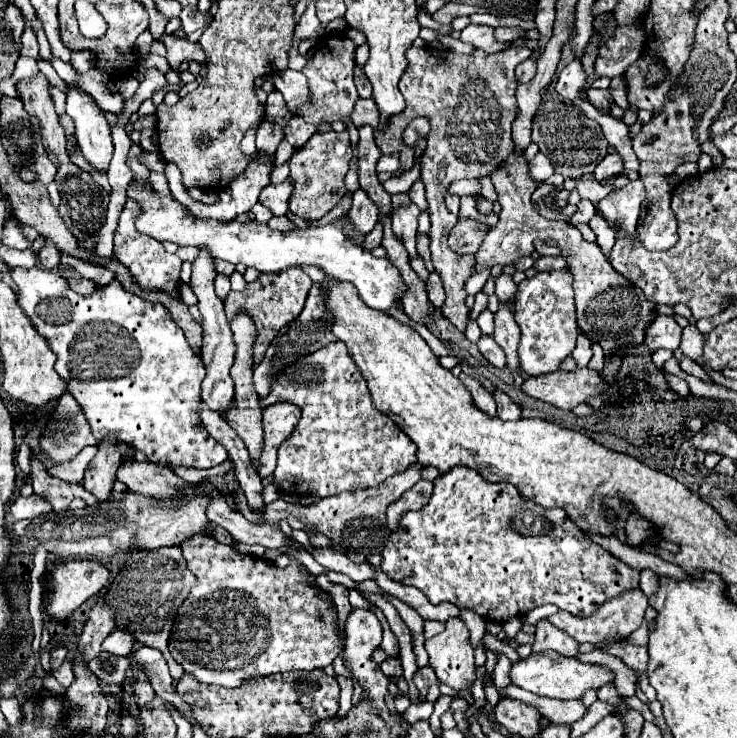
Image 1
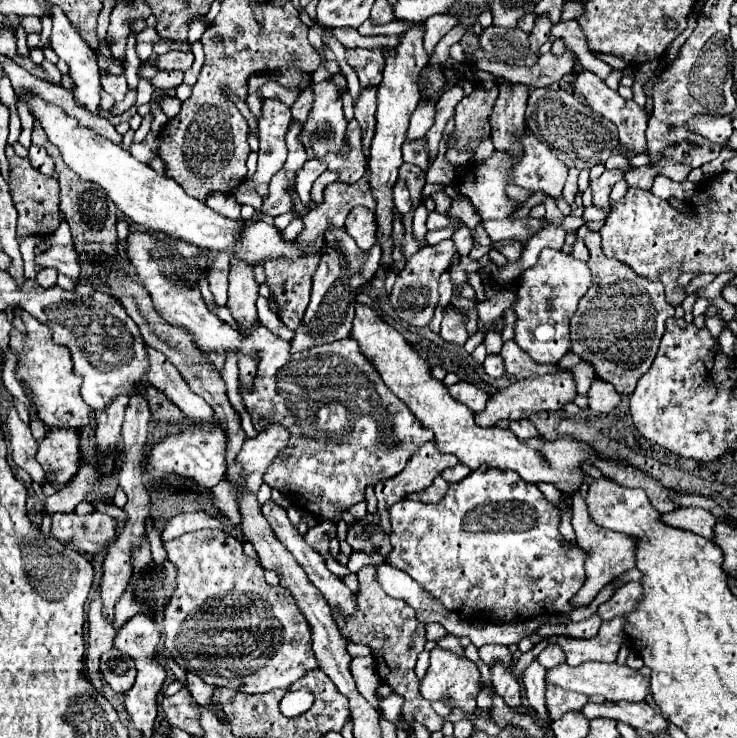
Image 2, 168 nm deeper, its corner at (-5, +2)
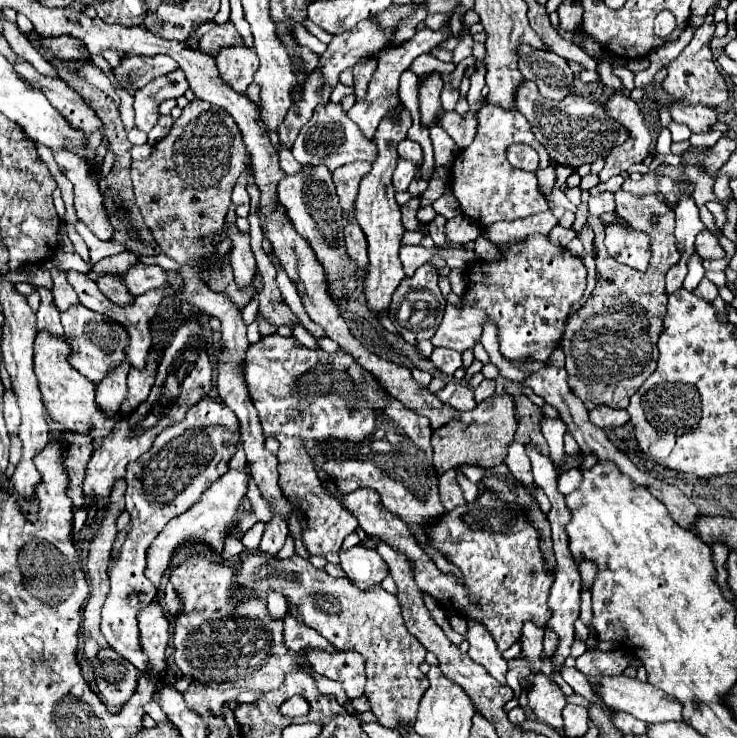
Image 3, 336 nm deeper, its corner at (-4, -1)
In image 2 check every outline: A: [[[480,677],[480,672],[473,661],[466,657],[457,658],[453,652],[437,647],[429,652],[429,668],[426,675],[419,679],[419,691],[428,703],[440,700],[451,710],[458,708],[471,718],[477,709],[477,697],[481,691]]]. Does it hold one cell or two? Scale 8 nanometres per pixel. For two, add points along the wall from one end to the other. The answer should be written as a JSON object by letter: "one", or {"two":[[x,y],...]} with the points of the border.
{"A":"one"}

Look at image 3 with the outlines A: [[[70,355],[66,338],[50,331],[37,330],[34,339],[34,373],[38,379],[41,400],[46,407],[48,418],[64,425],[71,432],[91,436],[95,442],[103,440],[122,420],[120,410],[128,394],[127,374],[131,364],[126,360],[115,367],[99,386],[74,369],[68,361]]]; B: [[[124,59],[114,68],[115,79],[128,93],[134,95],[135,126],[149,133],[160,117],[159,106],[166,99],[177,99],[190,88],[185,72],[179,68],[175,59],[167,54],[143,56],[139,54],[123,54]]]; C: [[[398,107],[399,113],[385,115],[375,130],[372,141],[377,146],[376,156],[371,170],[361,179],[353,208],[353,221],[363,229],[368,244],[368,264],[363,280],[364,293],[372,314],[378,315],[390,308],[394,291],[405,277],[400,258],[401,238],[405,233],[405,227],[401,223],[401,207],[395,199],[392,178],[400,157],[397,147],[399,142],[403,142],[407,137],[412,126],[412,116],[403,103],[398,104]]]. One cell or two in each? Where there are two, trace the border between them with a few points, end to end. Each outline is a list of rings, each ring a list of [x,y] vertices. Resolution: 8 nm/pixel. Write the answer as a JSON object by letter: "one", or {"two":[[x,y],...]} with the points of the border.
{"A":{"two":[[96,386],[94,401],[97,406],[106,415],[110,416],[120,411]]},"B":{"two":[[179,68],[151,79],[134,94]]},"C":"one"}

